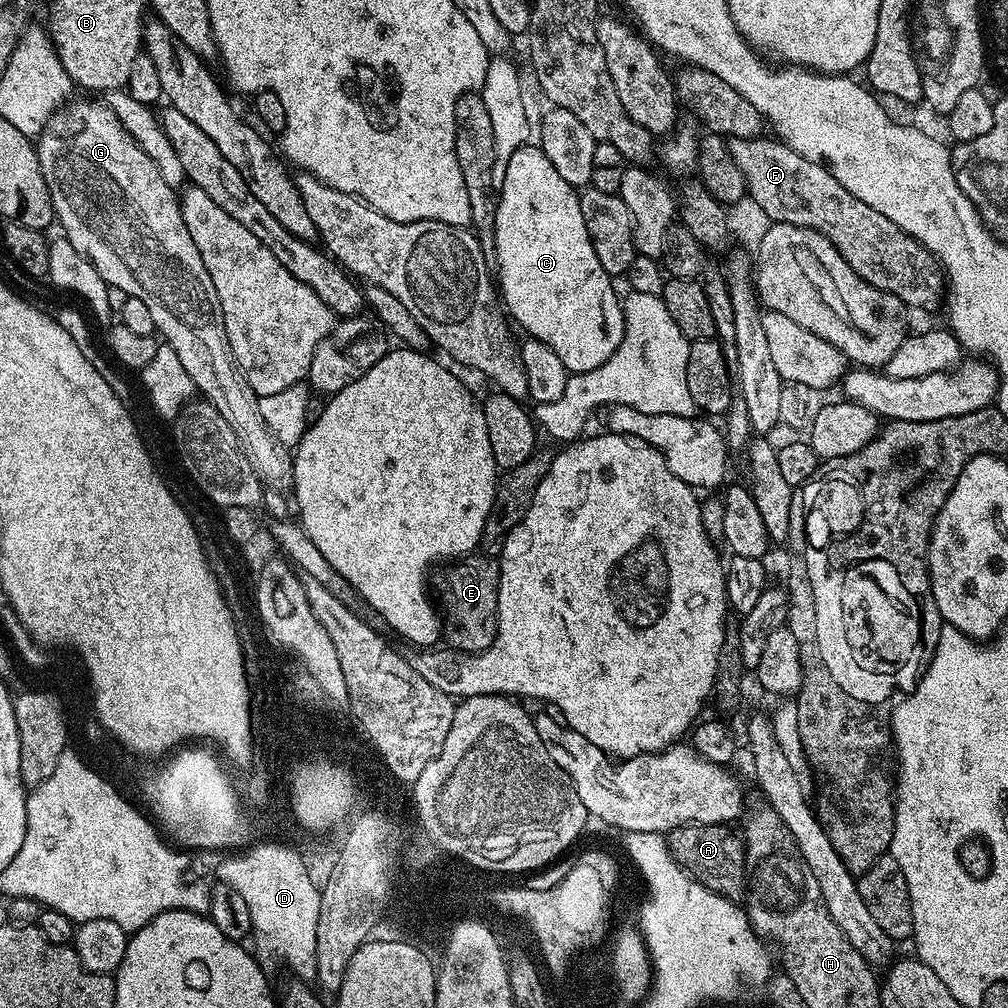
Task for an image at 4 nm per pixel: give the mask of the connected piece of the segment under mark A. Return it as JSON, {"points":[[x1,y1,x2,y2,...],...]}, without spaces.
{"points":[[683,824,667,833,666,839,670,854,693,880,714,894,736,902,741,899,739,896,743,892,749,891,750,885,748,867,744,861,744,842,732,830,722,824]]}

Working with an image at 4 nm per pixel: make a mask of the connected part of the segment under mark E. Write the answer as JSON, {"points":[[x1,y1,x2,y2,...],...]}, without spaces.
{"points":[[469,554,449,568,452,569,445,574,444,585,438,590,438,600,446,600,442,612,450,612,460,628,458,642,452,643,451,647,461,654,485,652,496,637,500,565,487,554]]}

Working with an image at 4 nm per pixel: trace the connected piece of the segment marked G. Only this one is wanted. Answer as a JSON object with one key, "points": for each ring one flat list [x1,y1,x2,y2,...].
{"points":[[73,99,71,102,65,103,59,111,52,114,48,124,41,130,38,139,35,141,38,166,42,166,42,178,46,178,46,190,50,190,54,220,57,225,60,223,59,231,71,242,74,250,78,250,78,254,82,254,92,263,94,270,98,270,100,277,115,291,117,288,120,294,124,296,142,298,142,302,146,302,146,306,150,310,150,318,154,318,156,332,162,337,163,343,169,344,174,350,174,354,178,354,178,362,182,362,182,370,186,370,186,374,190,374,193,389,203,399,210,401,214,410,218,410,218,414,222,414,222,418,226,418,226,422,230,422,230,430,234,430,234,434,238,438,250,466,255,470,257,478,267,487,269,484,270,487,287,493,292,487,293,453,285,444,278,442,278,438,274,438,274,434,270,434,266,422,262,422,262,413,258,410,260,397,252,389,250,382,246,382,246,378,240,372,240,367,236,365,236,359,230,350,230,342,226,338,226,326,222,318,222,306,218,302,218,290,214,290,214,282,210,282,210,274,206,274,206,262,202,262,202,254,198,250,194,238,190,238,190,230,186,230,186,222,182,222,182,212,177,193,166,182,166,178,162,178,158,166,154,166,154,162,150,162,150,157,134,142,134,138,130,138,130,134,122,126,122,122,118,122,114,110,110,110,107,103,100,101,99,104,96,101,99,99,88,99,92,100]]}

